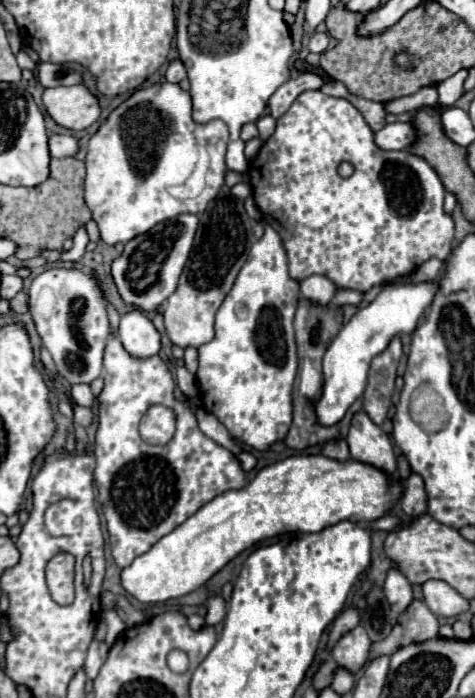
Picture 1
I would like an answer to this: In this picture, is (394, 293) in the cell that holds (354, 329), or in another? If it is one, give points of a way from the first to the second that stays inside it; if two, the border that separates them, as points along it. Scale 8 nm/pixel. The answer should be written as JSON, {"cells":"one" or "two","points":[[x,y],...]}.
{"cells":"one","points":[[381,314]]}

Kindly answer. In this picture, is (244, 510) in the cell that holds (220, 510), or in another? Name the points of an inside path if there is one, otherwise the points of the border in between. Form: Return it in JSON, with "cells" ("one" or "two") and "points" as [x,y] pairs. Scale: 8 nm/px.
{"cells":"one","points":[[227,510],[243,507]]}

